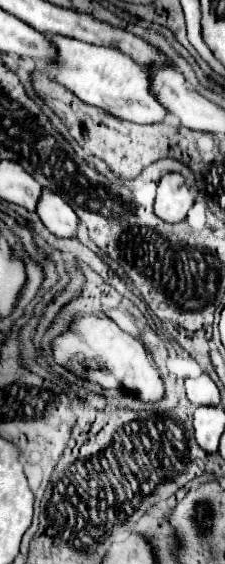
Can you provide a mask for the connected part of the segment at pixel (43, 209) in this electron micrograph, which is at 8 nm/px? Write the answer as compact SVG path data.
M43 187L41 201L37 201L37 215L43 225L57 237L73 237L77 231L77 215L75 211L51 189Z

